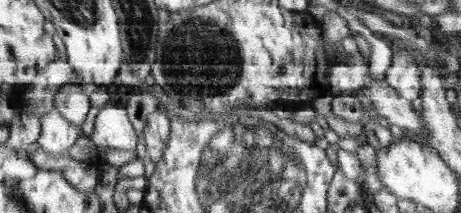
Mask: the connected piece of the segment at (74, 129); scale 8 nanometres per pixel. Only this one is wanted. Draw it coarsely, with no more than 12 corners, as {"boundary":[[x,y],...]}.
{"boundary":[[57,107],[45,113],[39,145],[50,155],[68,155],[82,126]]}

